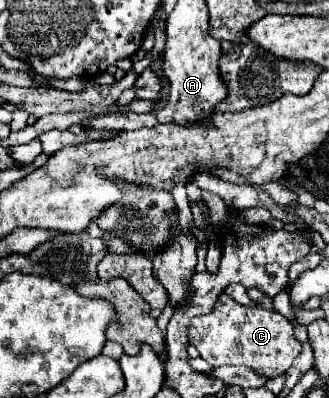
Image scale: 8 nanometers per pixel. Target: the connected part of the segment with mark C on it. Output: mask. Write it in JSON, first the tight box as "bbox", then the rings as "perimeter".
{"bbox":[188,293,300,379],"perimeter":[[[222,293],[210,315],[190,319],[188,341],[200,351],[200,357],[210,365],[246,365],[266,379],[274,379],[286,369],[300,353],[300,341],[292,335],[292,323],[278,311],[262,307],[246,307]]]}

